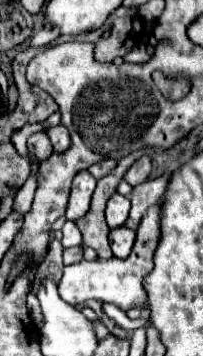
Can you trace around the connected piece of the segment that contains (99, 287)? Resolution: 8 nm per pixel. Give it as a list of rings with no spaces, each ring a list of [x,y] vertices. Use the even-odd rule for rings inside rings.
[[[163,199],[155,205],[151,205],[145,213],[145,217],[139,223],[137,239],[133,245],[133,251],[127,259],[95,259],[95,261],[79,261],[75,265],[67,267],[67,273],[63,273],[63,279],[59,283],[59,295],[69,305],[81,305],[89,299],[99,299],[103,303],[113,303],[123,311],[129,311],[133,307],[143,309],[149,301],[149,295],[143,287],[145,275],[153,271],[153,255],[157,251],[157,243],[161,239],[161,207]]]

